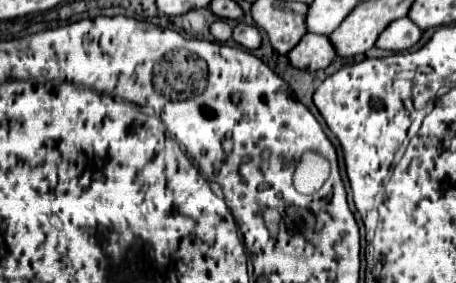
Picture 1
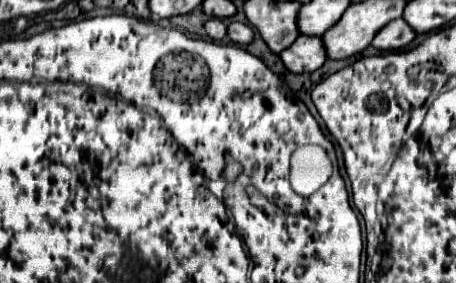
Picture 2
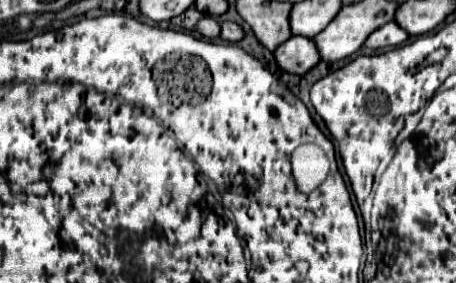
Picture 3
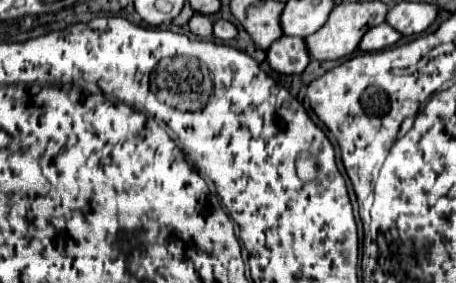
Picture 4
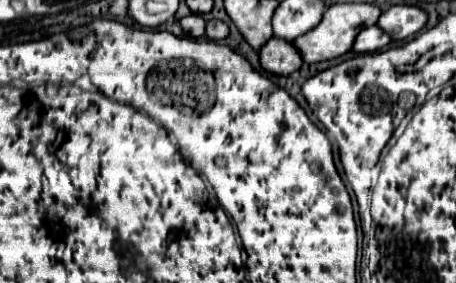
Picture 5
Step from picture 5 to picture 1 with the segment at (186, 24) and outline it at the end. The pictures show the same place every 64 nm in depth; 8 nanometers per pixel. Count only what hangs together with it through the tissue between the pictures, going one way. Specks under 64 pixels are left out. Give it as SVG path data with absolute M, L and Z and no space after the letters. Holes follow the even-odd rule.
M216 20L216 22L210 26L210 34L212 34L218 42L226 42L226 40L230 40L230 36L232 36L232 24L230 24L230 22L224 22L224 20Z

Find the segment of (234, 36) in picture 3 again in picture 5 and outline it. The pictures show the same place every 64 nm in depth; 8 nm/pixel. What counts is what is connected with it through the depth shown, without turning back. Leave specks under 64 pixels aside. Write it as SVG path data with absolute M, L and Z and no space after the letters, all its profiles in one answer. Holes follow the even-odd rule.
M208 20L206 24L206 38L222 40L228 36L228 26L222 20Z

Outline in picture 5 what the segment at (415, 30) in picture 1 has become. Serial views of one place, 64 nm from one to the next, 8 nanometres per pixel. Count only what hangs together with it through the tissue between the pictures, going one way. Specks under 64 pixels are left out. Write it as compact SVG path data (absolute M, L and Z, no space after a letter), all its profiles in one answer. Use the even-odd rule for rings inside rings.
M372 26L372 28L364 28L364 32L360 32L360 36L356 36L352 50L358 52L358 54L376 52L376 50L386 48L390 42L392 42L392 38L386 32Z

